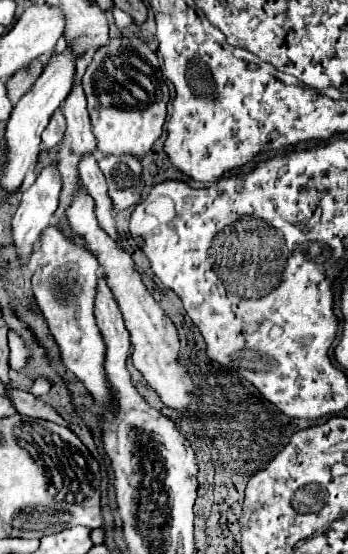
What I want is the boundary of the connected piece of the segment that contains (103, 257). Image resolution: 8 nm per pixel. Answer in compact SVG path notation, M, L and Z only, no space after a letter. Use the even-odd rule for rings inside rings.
M93 153L83 157L83 161L79 161L79 175L81 175L83 183L79 181L79 193L75 193L71 205L67 207L67 221L69 221L71 229L85 239L87 249L97 257L97 261L99 261L99 265L103 269L103 277L105 277L109 289L113 291L113 297L115 297L115 301L117 301L117 305L121 309L125 327L131 333L131 345L133 345L131 359L133 359L133 365L141 371L145 381L159 393L159 397L163 399L165 405L169 405L169 407L173 407L177 411L183 411L191 403L193 383L191 383L189 373L177 363L177 353L179 353L177 329L169 321L165 311L159 307L159 303L151 297L147 287L143 285L141 275L135 271L135 263L133 263L131 255L115 241L117 239L115 213L113 213L111 199L107 195L105 177L103 177ZM85 187L89 189L91 195L87 193Z

